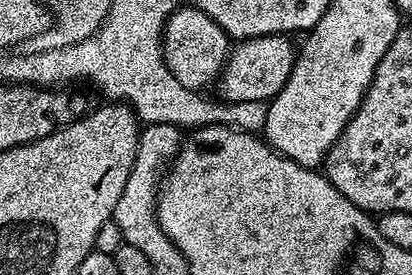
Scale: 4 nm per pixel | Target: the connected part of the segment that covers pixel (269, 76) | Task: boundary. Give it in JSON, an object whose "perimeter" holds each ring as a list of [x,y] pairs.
{"perimeter":[[[271,35],[268,37],[247,37],[239,40],[230,50],[230,56],[226,58],[226,65],[222,68],[222,75],[216,82],[216,89],[222,92],[223,102],[238,101],[262,101],[269,102],[288,83],[288,75],[294,66],[296,56],[295,46],[290,46],[291,38],[286,35]]]}

